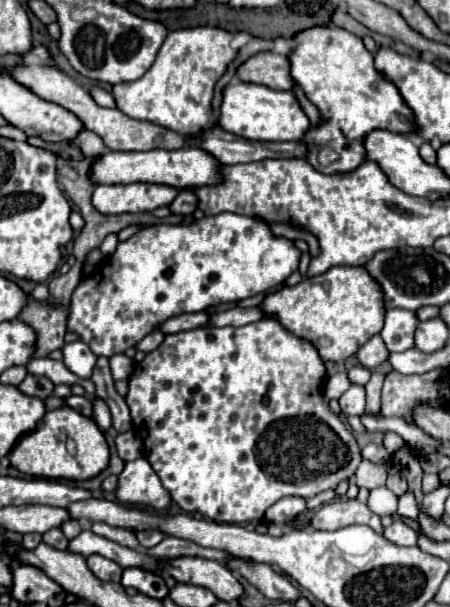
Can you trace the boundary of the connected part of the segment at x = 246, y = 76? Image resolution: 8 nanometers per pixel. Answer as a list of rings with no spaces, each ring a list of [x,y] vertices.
[[[258,52],[238,66],[236,76],[242,82],[264,84],[274,90],[290,90],[294,80],[290,78],[290,64],[286,56],[274,52]]]

